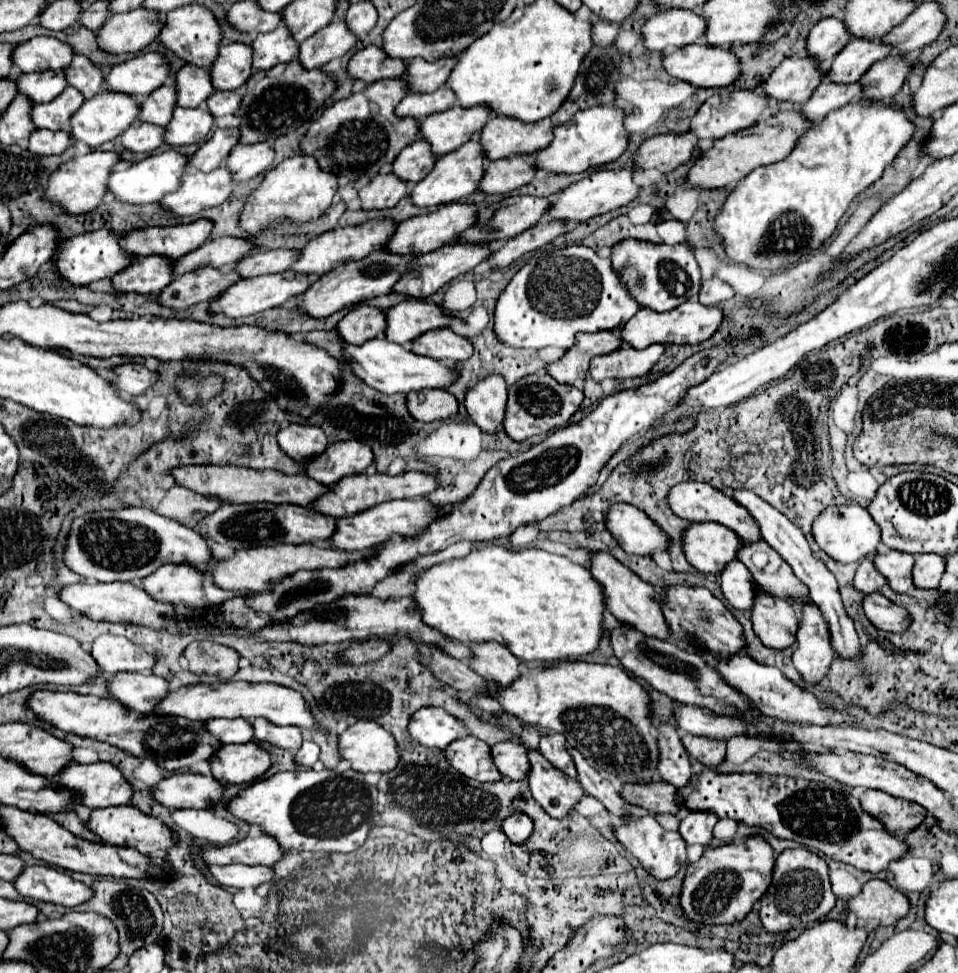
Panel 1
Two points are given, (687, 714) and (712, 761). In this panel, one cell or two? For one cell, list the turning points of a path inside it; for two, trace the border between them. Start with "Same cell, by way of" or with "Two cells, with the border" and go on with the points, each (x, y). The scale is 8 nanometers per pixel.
Two cells, with the border (681, 734), (707, 736), (712, 738), (722, 738), (722, 740), (726, 740)

